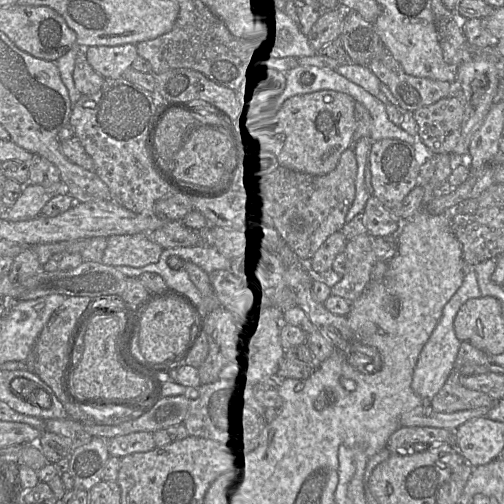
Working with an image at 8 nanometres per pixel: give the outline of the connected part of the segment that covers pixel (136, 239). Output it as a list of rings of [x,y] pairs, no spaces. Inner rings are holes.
[[[144,233],[112,235],[107,238],[102,263],[140,268],[156,263],[162,251],[163,248]]]

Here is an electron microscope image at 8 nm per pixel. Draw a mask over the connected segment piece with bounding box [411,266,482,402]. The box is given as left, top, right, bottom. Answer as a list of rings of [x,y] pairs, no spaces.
[[[466,266],[466,273],[462,285],[444,306],[442,316],[423,346],[414,368],[411,386],[413,391],[425,402],[429,402],[445,384],[457,357],[461,344],[461,341],[455,334],[453,325],[457,312],[468,299],[481,296],[477,275],[472,267]]]

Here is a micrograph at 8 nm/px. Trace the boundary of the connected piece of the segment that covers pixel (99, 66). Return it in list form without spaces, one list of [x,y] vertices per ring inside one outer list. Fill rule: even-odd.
[[[134,44],[90,46],[86,51],[91,67],[105,79],[122,77],[137,55],[137,47]]]

